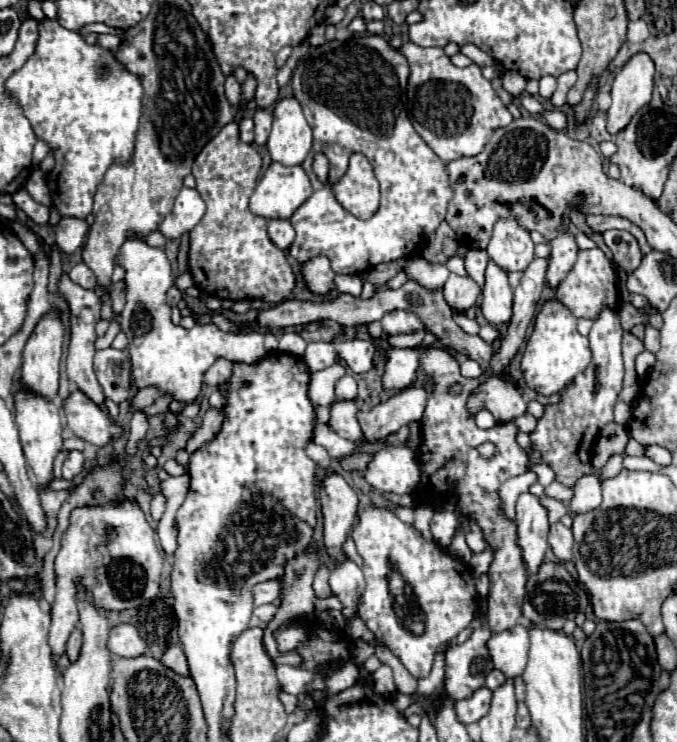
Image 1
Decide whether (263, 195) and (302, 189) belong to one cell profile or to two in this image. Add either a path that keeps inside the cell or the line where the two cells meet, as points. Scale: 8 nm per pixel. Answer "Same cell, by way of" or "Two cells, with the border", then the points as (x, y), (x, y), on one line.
Same cell, by way of (295, 192)

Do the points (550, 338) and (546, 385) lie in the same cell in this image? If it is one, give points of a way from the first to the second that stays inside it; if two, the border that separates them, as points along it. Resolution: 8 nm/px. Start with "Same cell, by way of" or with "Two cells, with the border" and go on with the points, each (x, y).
Same cell, by way of (543, 361)

